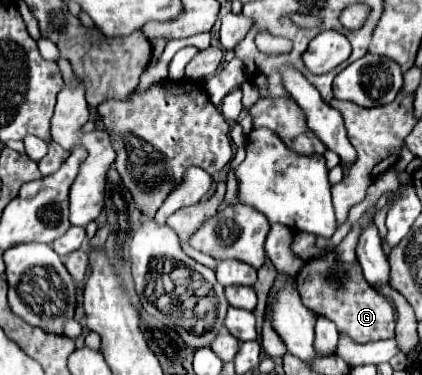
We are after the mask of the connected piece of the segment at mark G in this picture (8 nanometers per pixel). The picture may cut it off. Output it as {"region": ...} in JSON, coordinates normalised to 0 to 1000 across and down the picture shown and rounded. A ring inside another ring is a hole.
{"region":[[[839,595],[834,616],[782,680],[730,696],[701,739],[706,776],[716,787],[716,808],[730,824],[739,824],[749,840],[768,840],[782,856],[791,856],[801,883],[825,888],[844,915],[929,904],[938,856],[934,813],[915,792],[900,792],[900,781],[886,776],[877,755],[867,755],[839,669],[848,627],[853,627],[853,595]]]}

